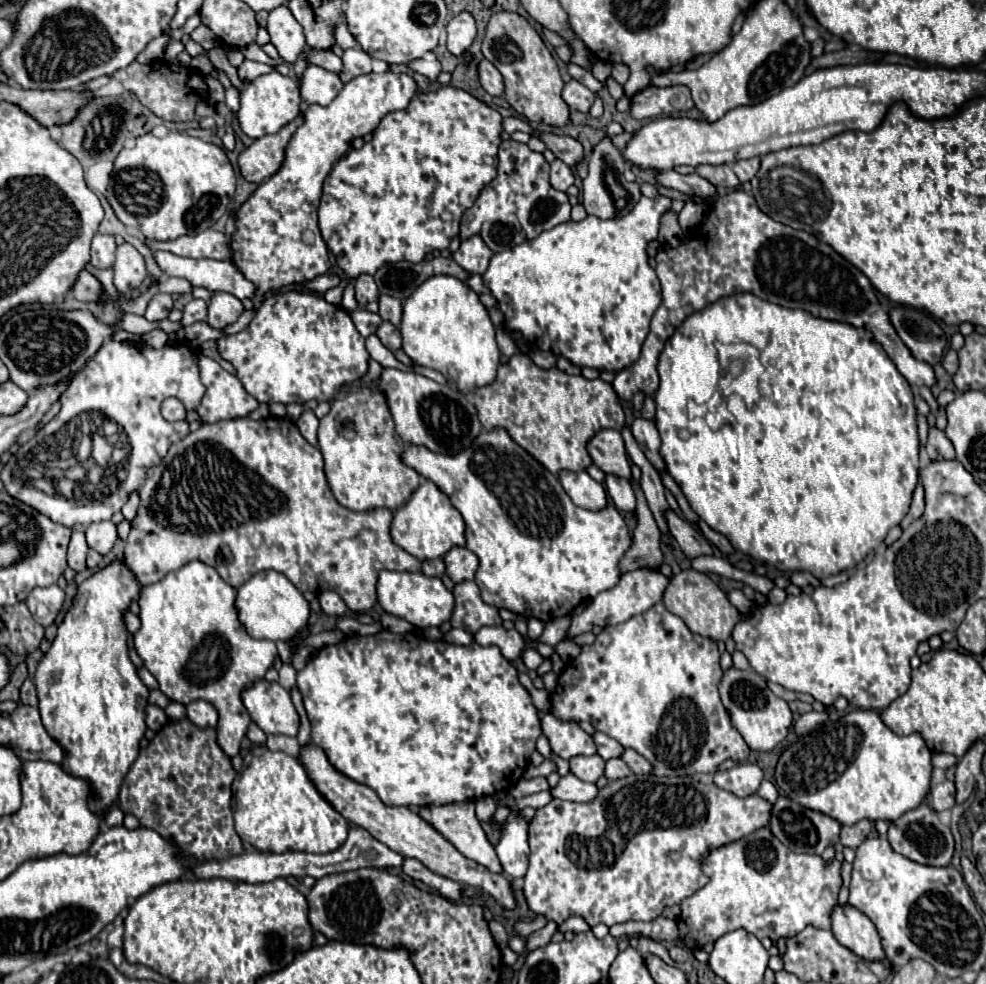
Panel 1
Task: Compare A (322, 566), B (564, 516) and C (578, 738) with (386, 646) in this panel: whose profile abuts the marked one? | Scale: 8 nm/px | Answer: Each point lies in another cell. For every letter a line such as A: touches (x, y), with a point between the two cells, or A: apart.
A: apart
B: apart
C: touches (540, 723)

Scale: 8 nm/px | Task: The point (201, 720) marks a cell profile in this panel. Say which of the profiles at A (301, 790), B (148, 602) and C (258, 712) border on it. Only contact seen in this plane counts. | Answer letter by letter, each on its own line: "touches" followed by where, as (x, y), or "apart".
A: apart
B: touches (210, 703)
C: apart

